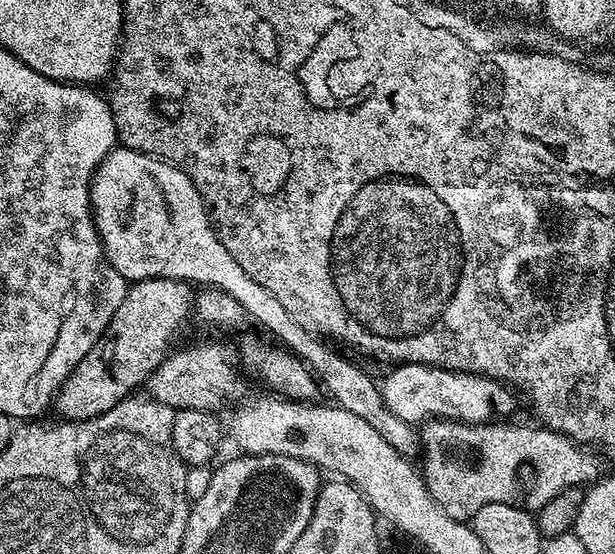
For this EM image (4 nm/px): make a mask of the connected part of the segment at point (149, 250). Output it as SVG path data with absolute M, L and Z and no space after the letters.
M117 147L108 152L106 159L102 159L102 163L94 171L88 190L92 204L92 218L96 224L100 242L104 245L104 253L108 257L108 262L114 267L114 271L118 271L118 275L122 275L125 281L133 283L150 280L151 277L171 277L187 283L198 281L199 286L221 289L224 293L234 295L234 299L242 303L242 307L255 324L257 321L258 324L264 325L265 331L273 333L280 340L277 342L283 348L304 362L318 378L319 384L325 390L328 388L329 395L333 397L331 400L337 406L364 419L395 450L408 453L412 447L415 448L416 437L411 424L398 419L385 407L384 397L380 394L377 382L372 382L371 375L367 373L369 370L357 365L355 360L348 358L347 361L342 354L335 353L331 349L333 348L331 344L325 343L317 334L302 327L302 323L298 323L298 319L294 319L294 315L290 315L290 311L286 311L286 307L282 307L282 303L278 303L278 299L274 299L274 295L270 295L266 287L254 283L254 279L250 279L250 275L246 275L242 267L238 267L234 255L226 251L220 236L216 233L216 227L212 224L210 210L204 203L204 197L180 166L133 149Z

